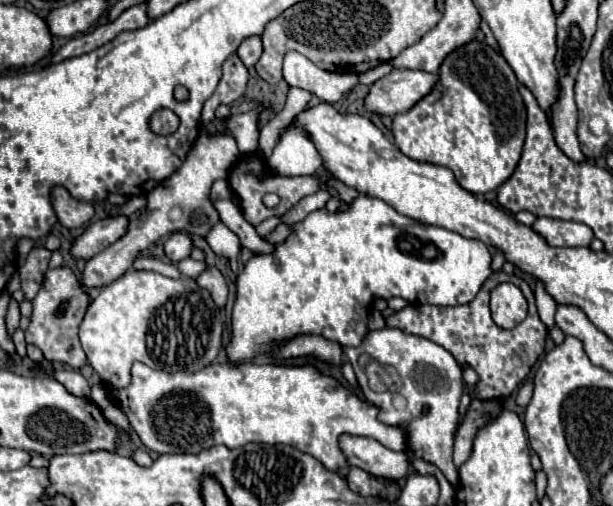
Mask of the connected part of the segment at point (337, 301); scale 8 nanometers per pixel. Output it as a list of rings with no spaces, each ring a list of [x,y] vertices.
[[[356,196],[352,202],[348,202],[348,208],[346,210],[336,210],[336,212],[328,212],[326,208],[322,210],[316,210],[316,212],[310,212],[302,222],[296,222],[290,226],[292,232],[290,236],[280,242],[280,244],[274,244],[274,252],[272,254],[254,254],[242,274],[238,276],[236,280],[236,286],[238,286],[238,294],[236,294],[236,312],[232,312],[232,340],[230,344],[226,346],[226,352],[228,352],[228,358],[230,362],[246,362],[258,354],[266,354],[272,350],[272,346],[280,344],[280,342],[286,342],[288,338],[294,338],[296,334],[318,334],[318,336],[324,336],[328,340],[336,340],[340,342],[342,346],[359,346],[364,337],[368,333],[367,322],[369,319],[369,311],[372,298],[392,298],[392,296],[400,296],[400,298],[406,298],[408,302],[412,304],[438,304],[438,306],[454,306],[454,304],[464,304],[464,302],[470,302],[480,286],[488,280],[488,276],[492,274],[492,268],[490,268],[490,262],[492,262],[492,256],[490,256],[490,250],[484,242],[480,240],[470,240],[470,238],[464,238],[456,232],[450,232],[446,228],[438,228],[438,226],[424,226],[420,222],[414,222],[412,218],[404,216],[404,214],[398,214],[390,204],[386,204],[384,200],[378,200],[378,198],[370,198],[370,196]]]

